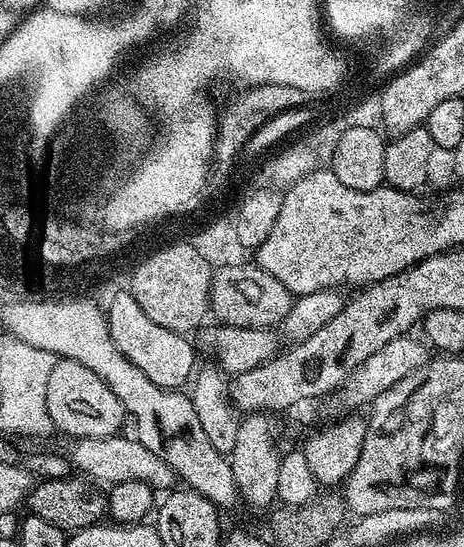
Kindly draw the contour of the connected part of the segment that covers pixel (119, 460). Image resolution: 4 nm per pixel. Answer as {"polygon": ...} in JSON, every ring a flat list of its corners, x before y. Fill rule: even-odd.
{"polygon":[[116,433,109,438,78,438,72,443,73,447,69,452,67,451,67,458,76,469,78,466,82,470,78,471,86,479,97,484,145,482,148,486,152,486,154,491,168,491,174,485,172,482,175,482,173,469,163,460,159,460,155,452,147,452,147,448,143,448,143,444,136,437,121,437,120,433]]}

